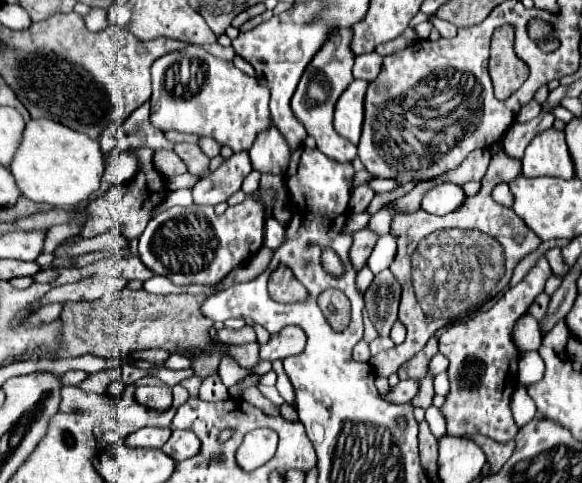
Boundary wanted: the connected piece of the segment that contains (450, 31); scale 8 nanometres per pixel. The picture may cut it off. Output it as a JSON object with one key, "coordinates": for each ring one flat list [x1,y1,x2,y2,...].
{"coordinates":[[430,16,430,20,432,20,434,28,440,32,442,38,454,38,454,36,456,36,456,30,458,30,458,28,454,28,454,24,450,24,450,22,446,22,446,20,440,20,440,18,436,18,436,16]]}

